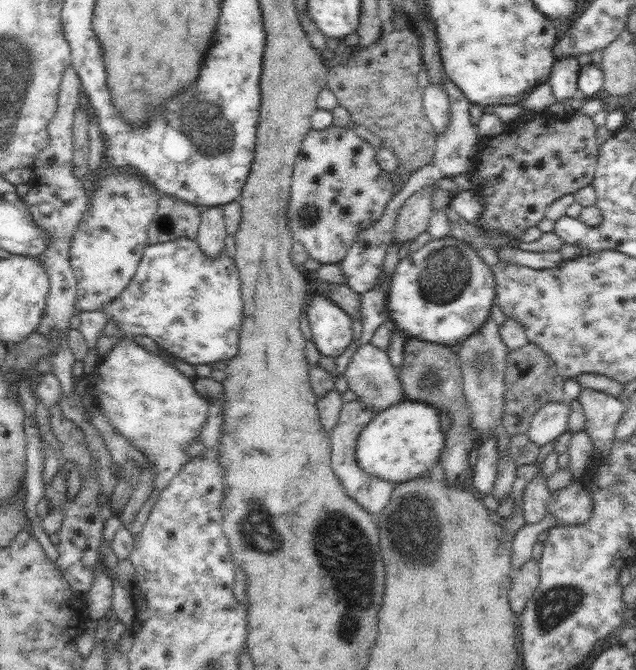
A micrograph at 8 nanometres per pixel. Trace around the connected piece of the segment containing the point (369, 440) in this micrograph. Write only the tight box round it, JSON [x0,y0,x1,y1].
[355,397,445,484]

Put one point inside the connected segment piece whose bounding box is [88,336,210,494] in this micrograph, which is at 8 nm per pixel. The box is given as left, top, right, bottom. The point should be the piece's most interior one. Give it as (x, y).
(147, 400)

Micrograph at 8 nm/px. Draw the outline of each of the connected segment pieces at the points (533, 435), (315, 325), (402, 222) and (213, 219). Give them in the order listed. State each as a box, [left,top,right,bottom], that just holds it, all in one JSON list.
[[526,400,572,447],[304,291,352,358],[394,181,439,246],[197,205,227,257]]

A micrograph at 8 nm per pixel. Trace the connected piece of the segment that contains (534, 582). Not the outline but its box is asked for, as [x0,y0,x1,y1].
[510,557,539,612]

